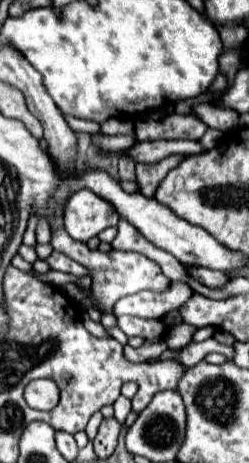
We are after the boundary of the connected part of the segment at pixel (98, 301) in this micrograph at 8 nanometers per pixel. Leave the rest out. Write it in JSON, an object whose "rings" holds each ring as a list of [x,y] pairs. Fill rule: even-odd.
{"rings":[[[55,230],[53,232],[53,240],[51,246],[57,252],[63,252],[65,256],[73,258],[75,262],[79,262],[81,266],[85,266],[89,270],[91,276],[91,288],[89,288],[89,296],[81,300],[81,308],[87,312],[89,308],[99,308],[101,312],[113,312],[113,304],[121,298],[121,296],[129,296],[135,292],[143,292],[143,290],[151,290],[151,292],[165,292],[165,288],[171,286],[169,278],[161,272],[161,268],[149,260],[147,256],[139,254],[139,252],[123,252],[123,250],[111,250],[111,252],[101,252],[101,250],[89,250],[87,244],[77,242],[73,238],[67,236],[65,230]]]}

